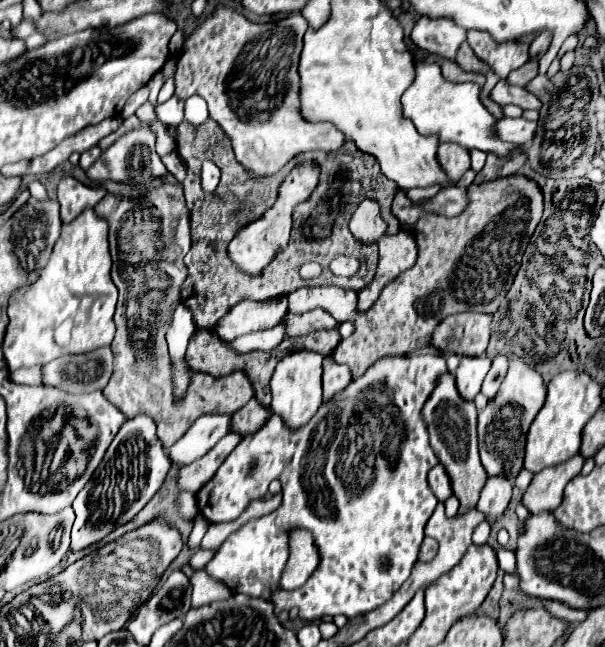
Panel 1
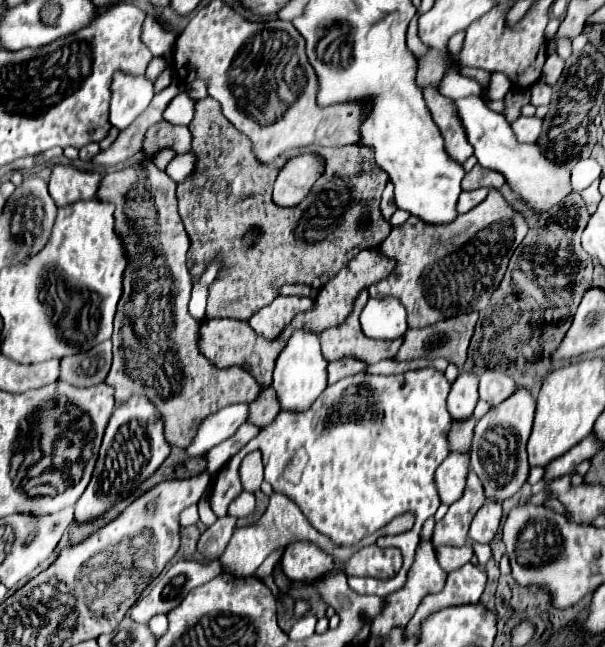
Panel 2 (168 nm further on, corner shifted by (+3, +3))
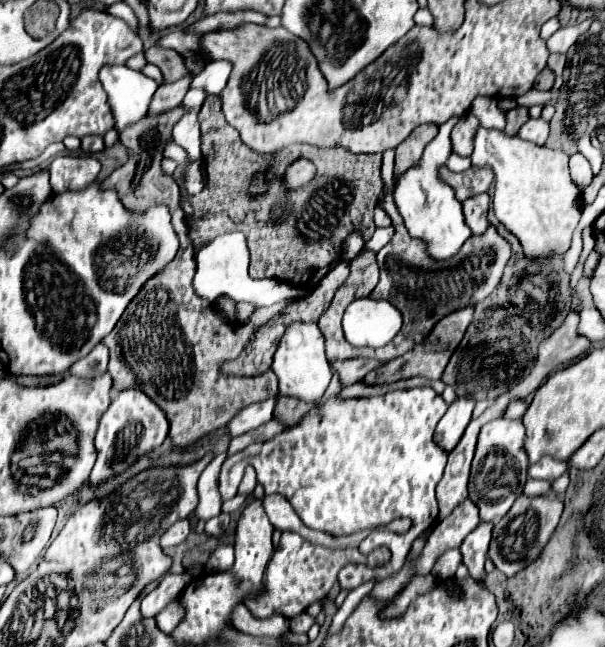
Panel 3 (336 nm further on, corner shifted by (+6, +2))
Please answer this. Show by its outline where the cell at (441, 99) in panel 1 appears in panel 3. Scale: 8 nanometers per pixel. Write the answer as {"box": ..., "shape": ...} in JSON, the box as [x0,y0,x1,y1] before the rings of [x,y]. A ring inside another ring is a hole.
{"box":[472,127,580,261],"shape":[[[480,127],[474,139],[472,165],[490,165],[494,169],[494,215],[510,233],[518,237],[528,261],[566,255],[566,251],[570,249],[572,233],[580,221],[580,189],[570,177],[568,155],[564,151],[552,151],[548,147],[538,147],[534,143],[522,141],[520,137],[508,137],[504,131],[486,131],[484,127]]]}

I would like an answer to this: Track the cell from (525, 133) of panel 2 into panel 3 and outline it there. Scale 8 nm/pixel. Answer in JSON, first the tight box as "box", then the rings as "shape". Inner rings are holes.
{"box":[518,119,548,145],"shape":[[[528,119],[528,123],[522,125],[518,137],[524,141],[532,141],[536,145],[544,145],[548,139],[548,123],[544,119]]]}

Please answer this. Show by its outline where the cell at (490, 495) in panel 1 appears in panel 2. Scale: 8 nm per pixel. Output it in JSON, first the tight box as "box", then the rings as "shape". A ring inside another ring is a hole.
{"box":[469,498,503,544],"shape":[[[487,498],[485,504],[477,510],[473,522],[471,522],[471,528],[469,528],[469,538],[473,542],[479,542],[479,544],[489,544],[499,528],[499,522],[501,522],[501,516],[503,516],[503,508],[497,500],[493,498]]]}

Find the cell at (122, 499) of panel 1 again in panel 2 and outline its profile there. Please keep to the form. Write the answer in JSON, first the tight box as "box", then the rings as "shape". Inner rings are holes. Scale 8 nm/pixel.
{"box":[75,396,171,522],"shape":[[[131,396],[125,404],[117,404],[107,424],[103,446],[83,496],[75,504],[75,522],[91,522],[113,508],[119,500],[127,500],[137,484],[143,484],[167,460],[171,446],[163,436],[161,416],[143,396]]]}

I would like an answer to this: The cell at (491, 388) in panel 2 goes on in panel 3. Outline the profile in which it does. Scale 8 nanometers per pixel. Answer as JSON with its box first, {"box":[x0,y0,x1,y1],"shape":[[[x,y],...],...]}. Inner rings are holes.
{"box":[506,401,526,419],"shape":[[[512,401],[506,409],[506,417],[508,419],[520,419],[526,413],[526,403],[524,401]]]}

